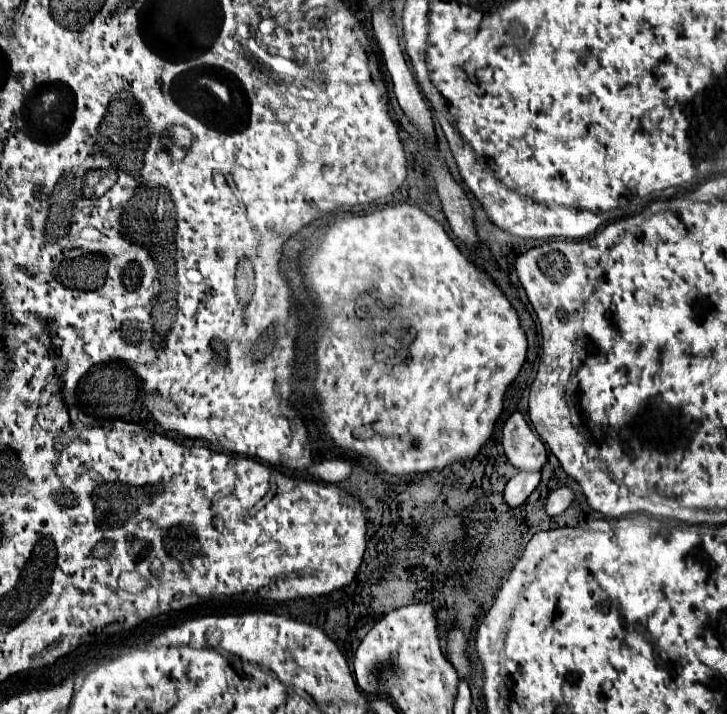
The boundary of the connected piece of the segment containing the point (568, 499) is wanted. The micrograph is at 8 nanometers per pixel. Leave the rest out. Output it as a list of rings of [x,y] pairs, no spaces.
[[[561,486],[561,488],[557,488],[549,494],[547,504],[545,504],[545,512],[549,516],[557,516],[557,514],[561,514],[563,510],[569,508],[573,498],[575,498],[575,492],[569,486]]]

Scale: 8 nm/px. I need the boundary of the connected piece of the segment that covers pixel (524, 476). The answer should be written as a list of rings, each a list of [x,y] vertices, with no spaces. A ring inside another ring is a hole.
[[[517,472],[505,484],[505,490],[503,490],[505,504],[511,508],[519,508],[529,498],[529,494],[537,488],[539,480],[541,480],[539,472]]]

